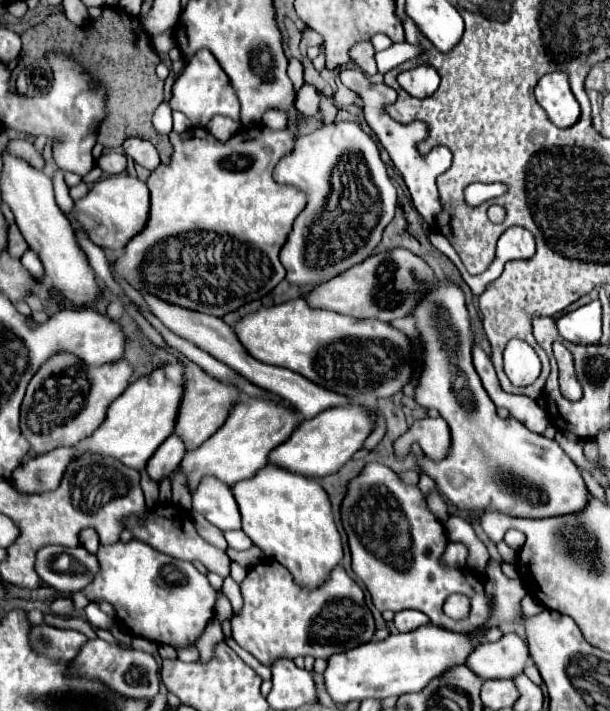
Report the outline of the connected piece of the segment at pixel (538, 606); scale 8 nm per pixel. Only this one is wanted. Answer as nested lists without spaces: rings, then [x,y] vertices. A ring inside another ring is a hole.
[[[526,595],[526,597],[522,599],[522,613],[524,613],[524,615],[540,613],[542,609],[544,609],[544,605],[542,605],[538,599],[534,599],[532,595]]]

